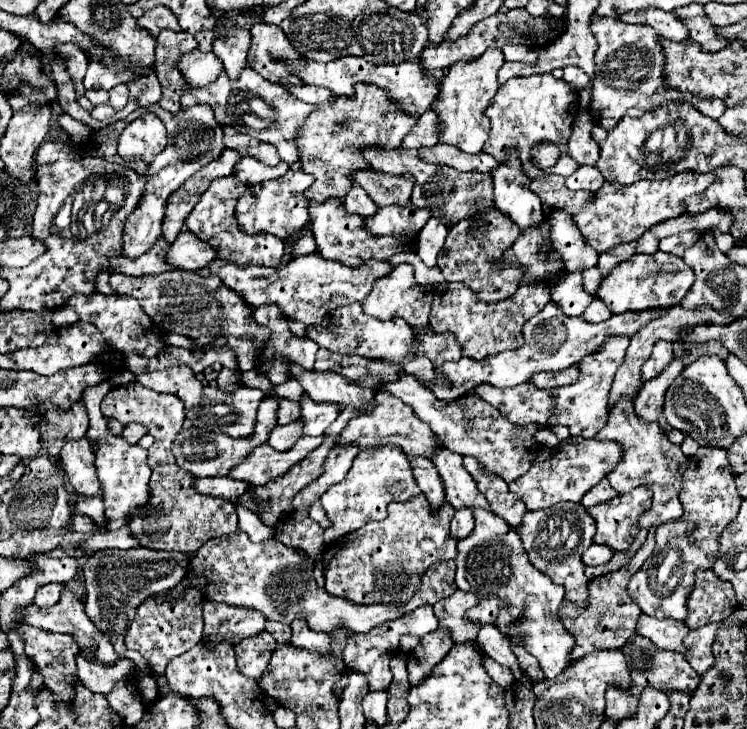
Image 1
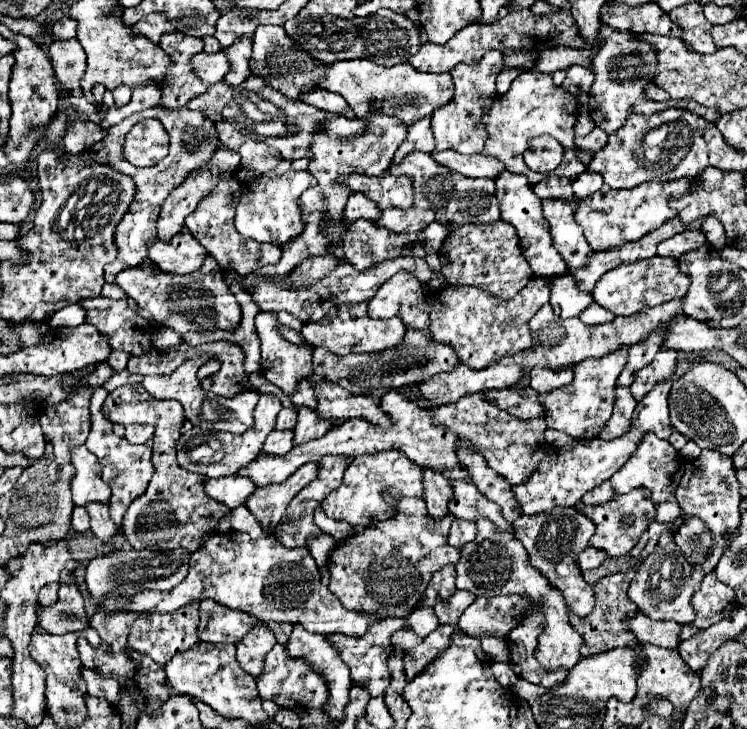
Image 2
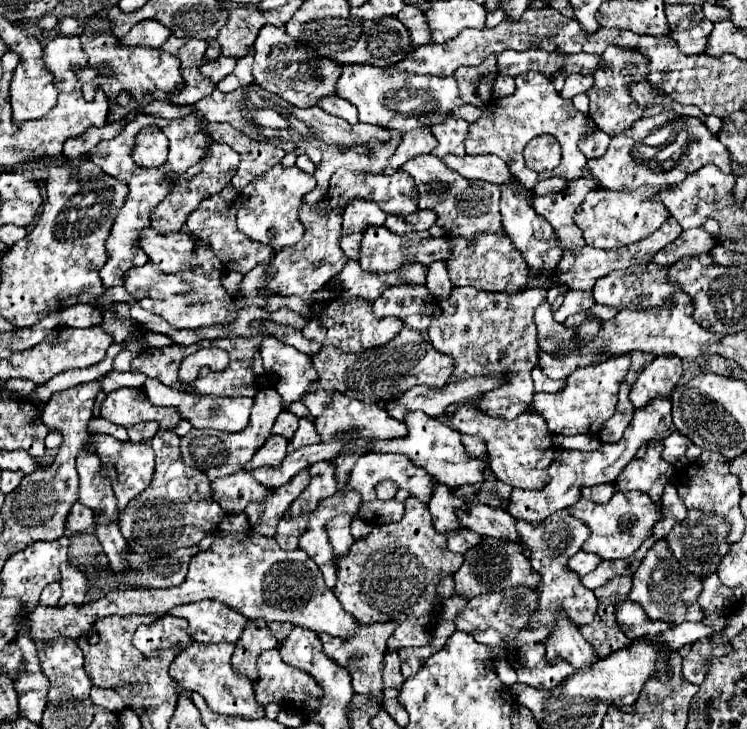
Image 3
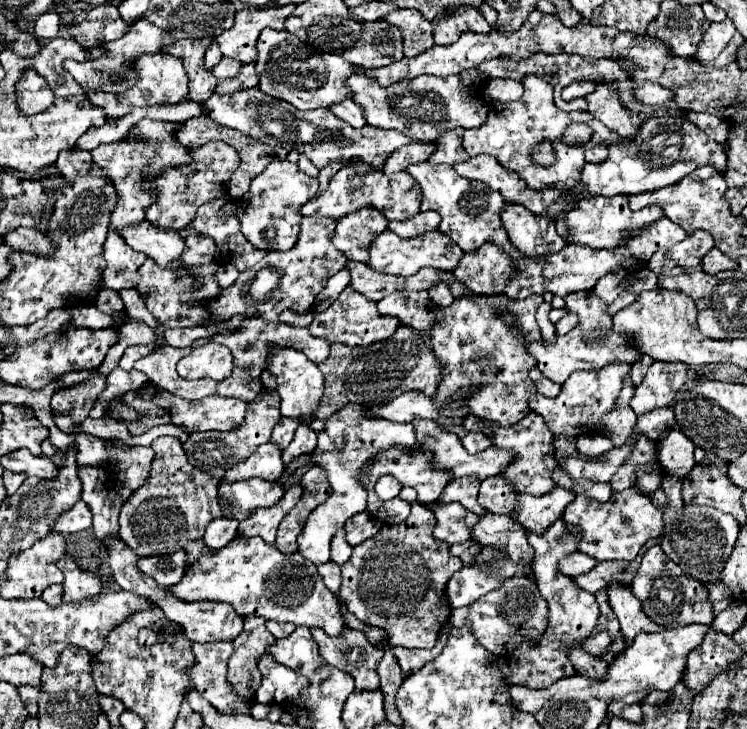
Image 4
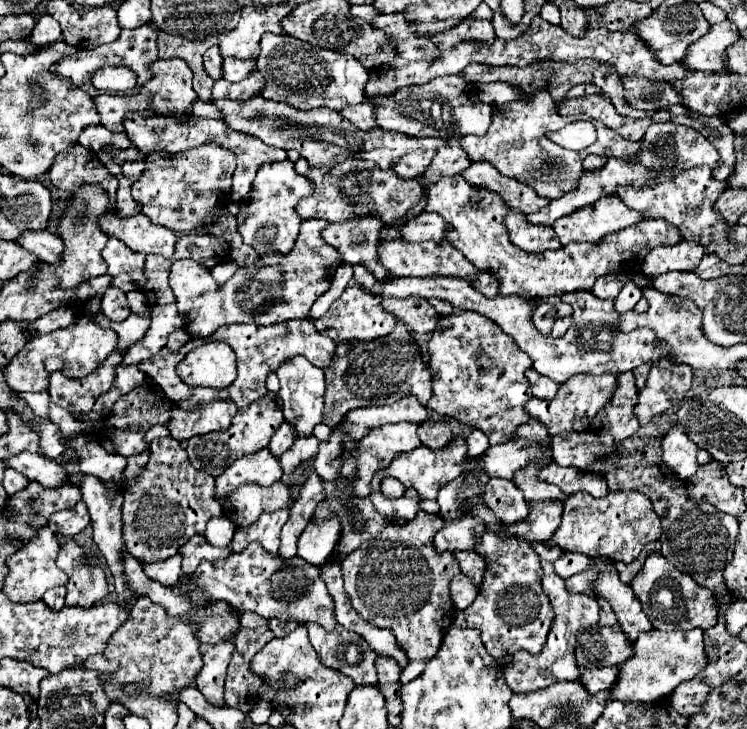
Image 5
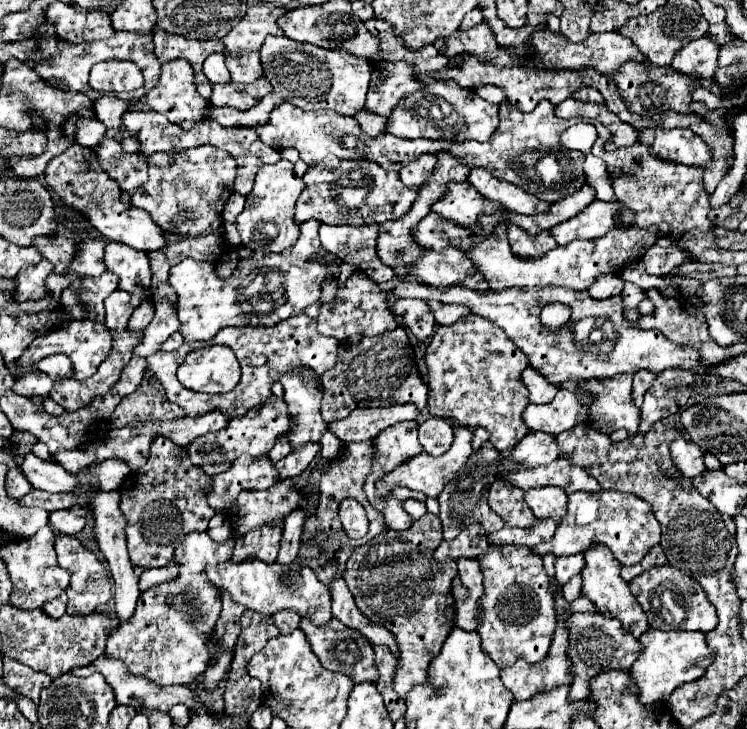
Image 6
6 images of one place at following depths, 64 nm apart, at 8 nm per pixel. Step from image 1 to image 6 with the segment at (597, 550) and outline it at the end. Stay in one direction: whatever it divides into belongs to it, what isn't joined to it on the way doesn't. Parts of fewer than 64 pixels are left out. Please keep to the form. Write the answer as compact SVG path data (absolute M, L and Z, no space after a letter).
M572 554L572 556L558 556L554 562L556 568L556 580L560 580L560 584L566 584L572 576L580 574L584 568L584 554Z

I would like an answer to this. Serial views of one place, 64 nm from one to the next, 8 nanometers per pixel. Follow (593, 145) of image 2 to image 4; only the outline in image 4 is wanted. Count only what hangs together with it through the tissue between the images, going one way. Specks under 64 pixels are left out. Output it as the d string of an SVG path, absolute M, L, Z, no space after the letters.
M600 142L586 150L586 162L602 162L606 158L606 154L608 154L608 146L604 142Z

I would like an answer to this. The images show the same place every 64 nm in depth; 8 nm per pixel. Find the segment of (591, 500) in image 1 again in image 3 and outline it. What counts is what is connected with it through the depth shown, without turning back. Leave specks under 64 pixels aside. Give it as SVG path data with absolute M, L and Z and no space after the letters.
M608 482L608 484L598 484L596 488L584 488L582 498L602 504L602 502L608 502L612 498L612 494L614 494L614 484Z

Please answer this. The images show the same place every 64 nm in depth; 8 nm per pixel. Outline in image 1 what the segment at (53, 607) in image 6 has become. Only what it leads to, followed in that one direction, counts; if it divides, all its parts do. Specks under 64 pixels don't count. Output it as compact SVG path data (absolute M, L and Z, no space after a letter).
M46 584L42 586L36 596L34 596L34 604L38 608L50 608L54 604L58 604L60 596L62 596L62 590L64 590L64 584Z

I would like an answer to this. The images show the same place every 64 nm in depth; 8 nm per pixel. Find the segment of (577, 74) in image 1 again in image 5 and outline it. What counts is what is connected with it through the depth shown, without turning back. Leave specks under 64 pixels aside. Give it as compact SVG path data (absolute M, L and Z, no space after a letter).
M576 84L576 86L572 86L572 88L568 90L566 98L568 98L568 100L572 100L572 98L582 98L582 96L594 94L594 92L596 92L596 88L594 88L592 84Z

